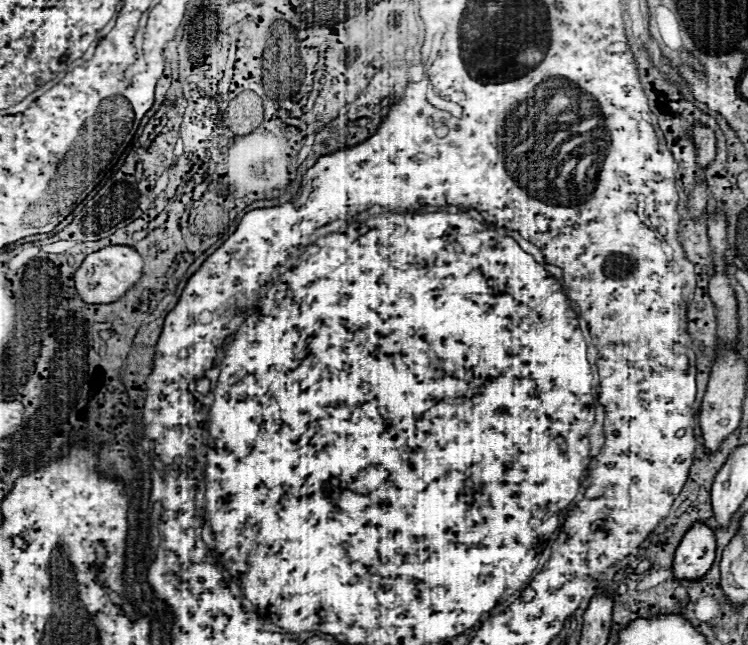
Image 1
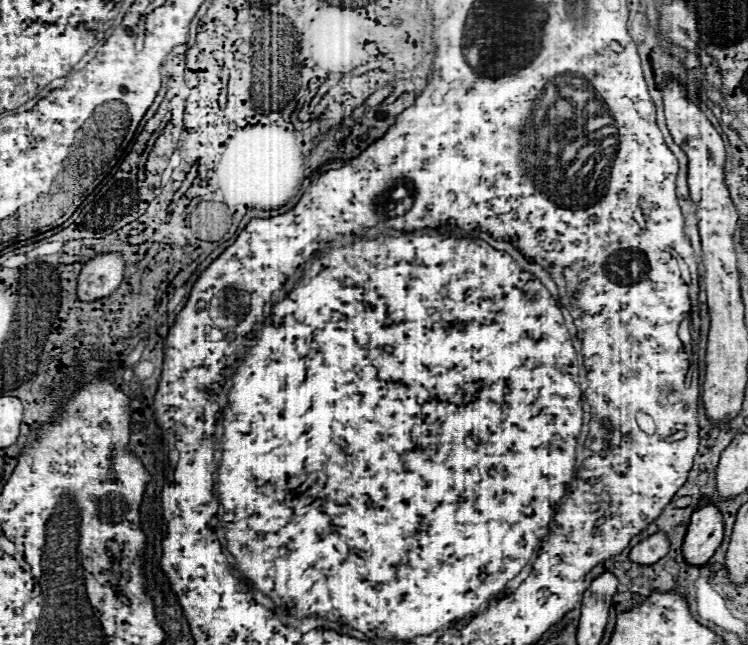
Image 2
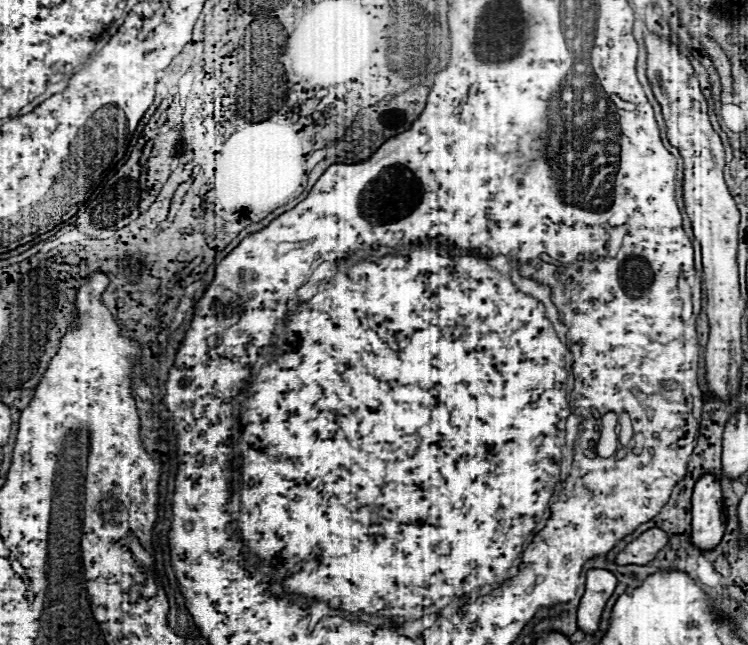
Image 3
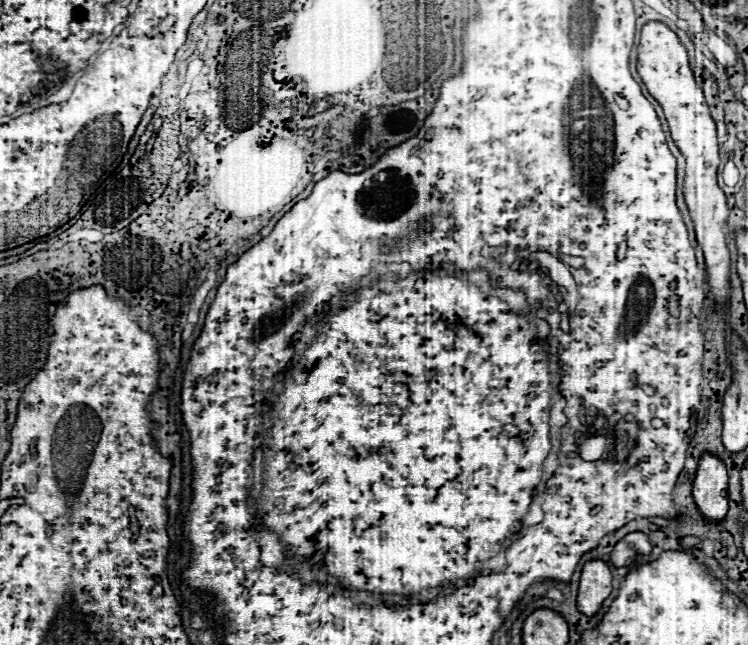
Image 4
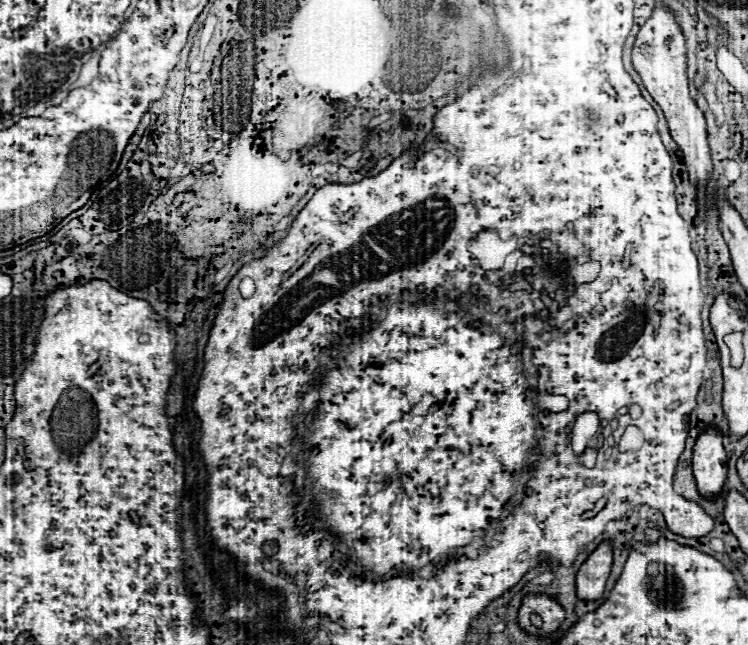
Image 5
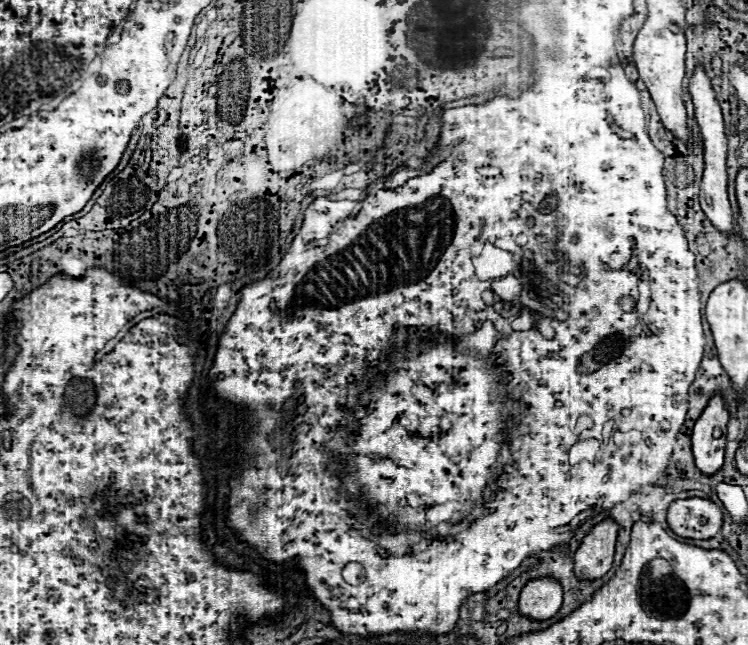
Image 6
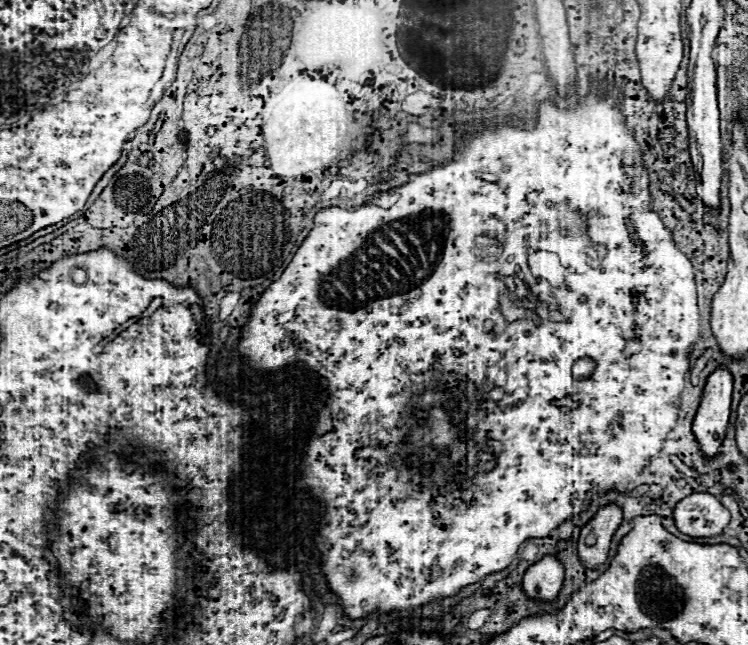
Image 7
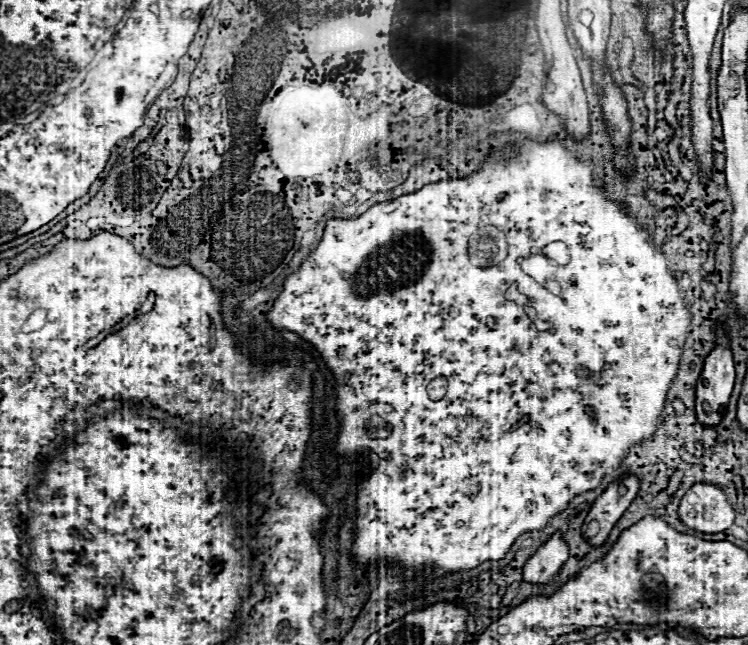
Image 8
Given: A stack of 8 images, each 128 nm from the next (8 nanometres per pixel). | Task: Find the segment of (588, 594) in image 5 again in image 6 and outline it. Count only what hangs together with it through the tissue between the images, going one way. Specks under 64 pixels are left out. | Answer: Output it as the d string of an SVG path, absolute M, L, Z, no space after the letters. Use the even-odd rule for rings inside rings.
M606 518L584 536L574 554L574 572L578 578L594 580L610 570L618 528L614 518Z

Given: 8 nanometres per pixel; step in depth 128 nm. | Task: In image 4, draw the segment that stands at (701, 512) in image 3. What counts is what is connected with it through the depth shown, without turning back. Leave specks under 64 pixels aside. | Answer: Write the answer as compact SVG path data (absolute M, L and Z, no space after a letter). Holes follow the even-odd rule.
M704 452L698 462L698 472L694 480L694 502L704 518L720 522L728 510L728 472L722 462L712 452Z

